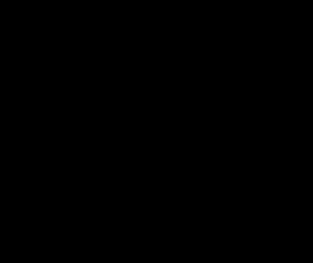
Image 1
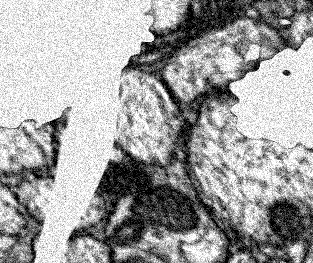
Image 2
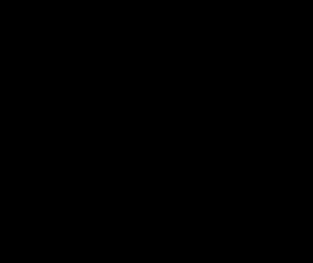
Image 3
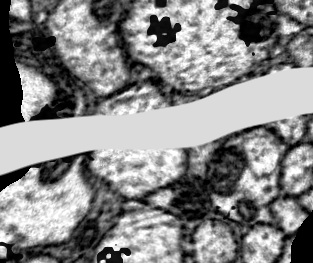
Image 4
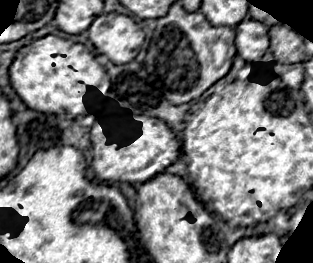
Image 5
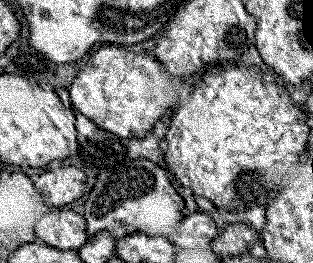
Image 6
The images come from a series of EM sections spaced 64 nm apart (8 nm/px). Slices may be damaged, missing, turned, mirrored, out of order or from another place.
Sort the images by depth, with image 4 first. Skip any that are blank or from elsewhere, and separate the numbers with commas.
4, 2, 6, 5

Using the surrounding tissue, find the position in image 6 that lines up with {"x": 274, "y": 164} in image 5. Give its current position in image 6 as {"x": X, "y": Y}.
{"x": 264, "y": 128}

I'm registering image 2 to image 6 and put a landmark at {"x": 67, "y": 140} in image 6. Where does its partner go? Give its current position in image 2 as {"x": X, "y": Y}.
{"x": 42, "y": 150}

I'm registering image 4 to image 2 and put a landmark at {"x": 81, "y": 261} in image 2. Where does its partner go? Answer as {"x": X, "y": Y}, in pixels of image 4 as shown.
{"x": 265, "y": 252}

